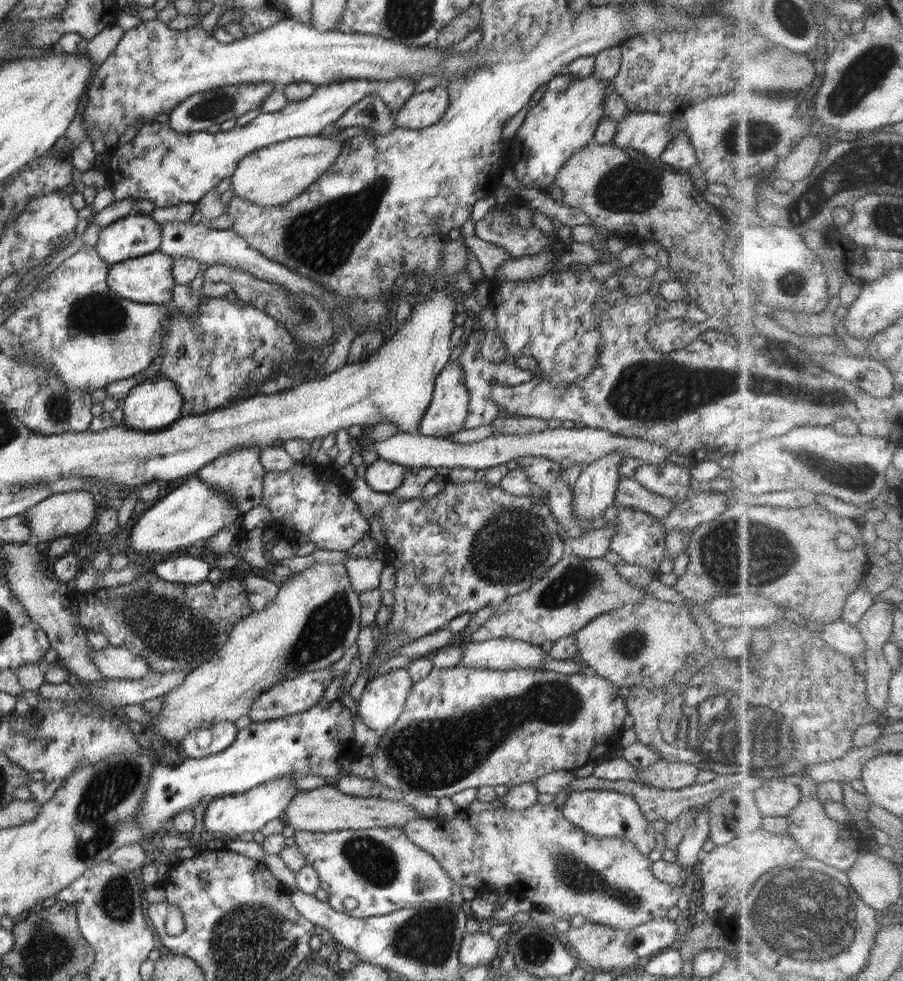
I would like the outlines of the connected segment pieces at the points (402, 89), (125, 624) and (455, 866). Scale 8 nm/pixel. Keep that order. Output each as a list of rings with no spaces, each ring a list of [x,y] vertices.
[[[408,75],[392,79],[344,79],[340,82],[317,85],[316,90],[304,100],[289,101],[278,112],[261,112],[249,123],[215,133],[179,133],[167,123],[154,121],[141,124],[136,135],[126,144],[117,145],[111,158],[108,176],[114,182],[113,202],[126,198],[148,200],[155,207],[167,208],[180,203],[197,204],[208,192],[216,188],[222,180],[232,177],[240,160],[255,150],[275,145],[291,138],[320,135],[330,128],[350,106],[366,96],[378,96],[391,111],[404,106],[414,94],[417,81]]]
[[[154,571],[144,574],[128,584],[114,588],[98,588],[95,591],[81,594],[78,600],[78,620],[85,632],[96,632],[108,637],[109,645],[135,652],[148,662],[153,672],[187,672],[200,667],[211,660],[224,643],[228,641],[230,631],[236,622],[250,615],[253,608],[248,600],[248,593],[240,580],[233,579],[212,583],[208,580],[187,585],[168,582],[161,579]]]
[[[535,803],[530,808],[515,811],[492,808],[490,810],[484,810],[481,813],[475,813],[474,811],[467,812],[464,809],[459,809],[455,817],[451,819],[440,816],[416,818],[416,820],[408,822],[406,826],[402,826],[401,828],[406,835],[408,835],[408,839],[412,839],[412,842],[416,843],[422,850],[428,851],[428,853],[440,863],[440,866],[444,867],[444,870],[450,875],[452,881],[456,882],[456,885],[462,888],[463,886],[472,886],[472,888],[476,889],[479,893],[494,893],[501,886],[507,886],[509,888],[509,886],[519,884],[519,886],[526,888],[533,906],[544,904],[544,906],[548,906],[550,911],[554,912],[555,916],[561,920],[570,921],[576,914],[582,914],[587,922],[590,923],[610,926],[615,929],[632,929],[654,918],[665,917],[666,913],[676,905],[682,895],[680,886],[662,882],[660,879],[654,877],[654,873],[652,873],[652,861],[650,861],[648,856],[644,856],[644,854],[634,846],[633,842],[626,840],[624,837],[598,838],[592,836],[592,834],[585,833],[580,827],[572,824],[572,822],[562,814],[560,808],[557,808],[554,804]]]

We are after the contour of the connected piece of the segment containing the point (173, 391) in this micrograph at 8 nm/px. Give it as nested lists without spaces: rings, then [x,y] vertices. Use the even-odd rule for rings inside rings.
[[[155,378],[132,387],[121,403],[124,426],[144,432],[160,431],[172,426],[182,414],[182,395],[176,383],[166,378]]]

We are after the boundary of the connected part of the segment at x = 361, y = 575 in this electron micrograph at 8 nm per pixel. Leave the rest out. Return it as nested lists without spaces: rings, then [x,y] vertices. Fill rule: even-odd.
[[[350,557],[344,561],[352,589],[358,594],[380,586],[384,562],[375,558]]]

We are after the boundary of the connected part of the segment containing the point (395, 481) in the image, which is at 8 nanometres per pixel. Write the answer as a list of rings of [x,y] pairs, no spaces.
[[[378,458],[366,468],[364,480],[376,492],[391,493],[404,481],[404,466]]]

